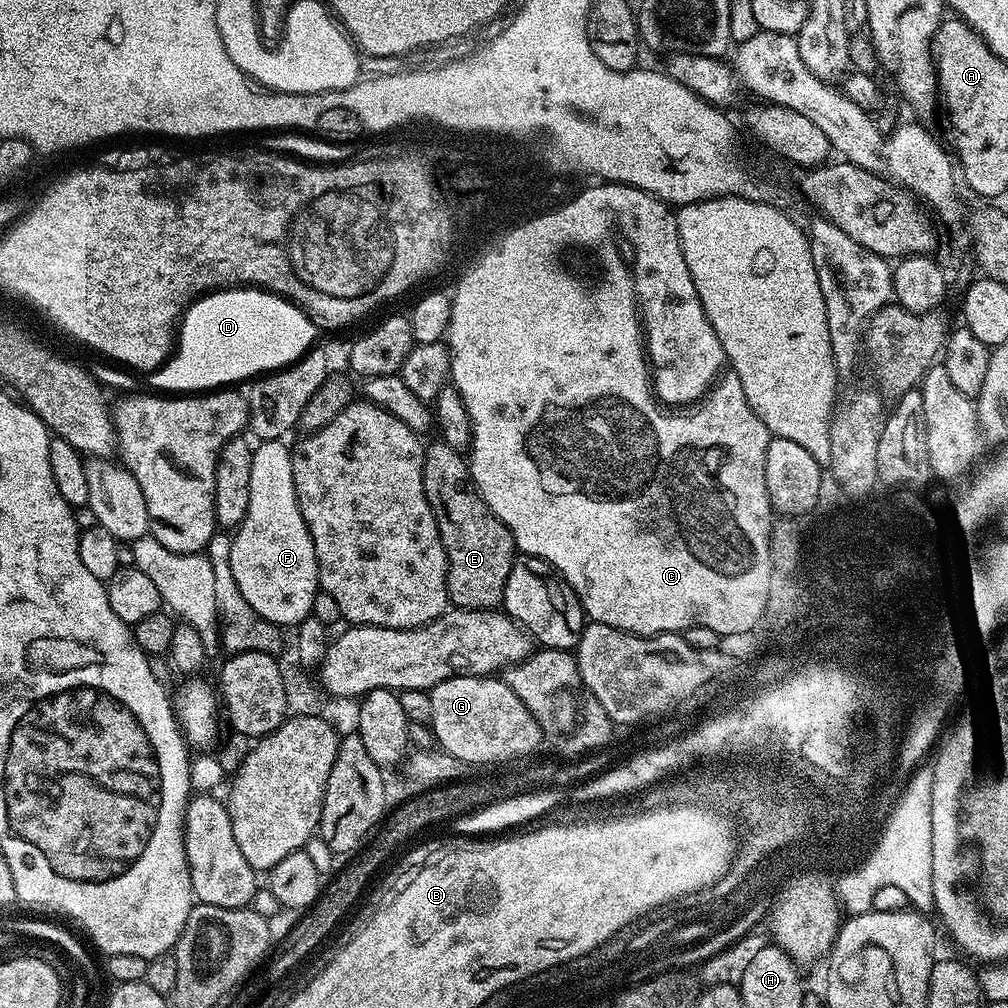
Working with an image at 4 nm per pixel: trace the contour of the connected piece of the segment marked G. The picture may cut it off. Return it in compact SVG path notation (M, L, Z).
M455 676L438 682L430 690L435 743L454 758L470 766L504 764L528 756L542 744L540 727L522 706L522 698L503 679L492 676Z

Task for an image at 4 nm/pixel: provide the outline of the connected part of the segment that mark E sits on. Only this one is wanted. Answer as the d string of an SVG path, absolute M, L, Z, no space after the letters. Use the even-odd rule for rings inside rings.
M443 442L429 443L424 450L422 482L446 550L449 601L457 608L499 609L518 549L508 527L489 510L476 491L469 461Z

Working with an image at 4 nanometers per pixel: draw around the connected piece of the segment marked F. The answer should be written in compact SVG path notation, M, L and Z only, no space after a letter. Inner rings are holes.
M283 439L259 441L254 447L250 464L250 501L246 518L237 525L230 548L230 570L243 598L254 612L279 628L299 625L311 615L314 598L320 591L317 554L309 528L297 506L294 490L291 447Z

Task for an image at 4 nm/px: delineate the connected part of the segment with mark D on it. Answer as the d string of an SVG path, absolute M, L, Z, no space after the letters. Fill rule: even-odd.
M226 288L216 290L195 300L185 309L178 326L175 350L158 368L147 375L151 389L168 394L194 394L225 386L288 367L315 345L317 325L299 305L285 297L257 288Z

